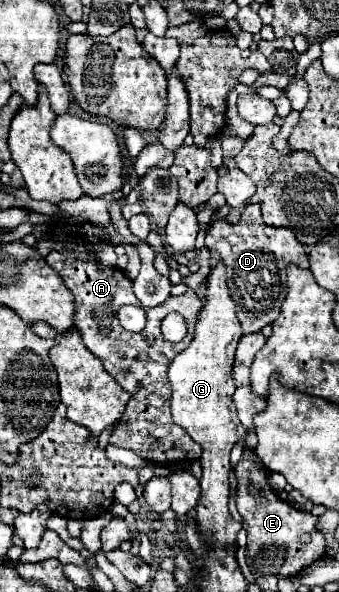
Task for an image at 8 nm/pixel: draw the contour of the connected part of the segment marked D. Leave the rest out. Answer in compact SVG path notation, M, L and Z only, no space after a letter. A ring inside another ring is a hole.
M249 204L237 225L229 225L225 219L209 225L205 235L205 247L209 249L209 267L217 267L221 261L227 269L227 287L231 299L235 299L239 311L237 319L245 335L261 331L265 325L271 325L279 307L287 295L285 271L289 263L295 263L301 269L309 269L309 259L303 251L303 245L297 241L295 233L285 227L269 227L263 222L259 204Z

